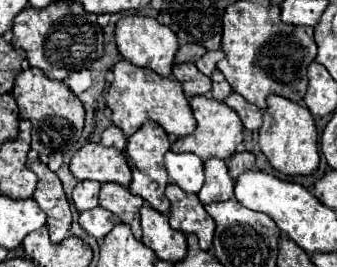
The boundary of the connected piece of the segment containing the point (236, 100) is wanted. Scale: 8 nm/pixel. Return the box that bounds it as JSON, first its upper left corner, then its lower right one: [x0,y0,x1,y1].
[225,93,261,131]

